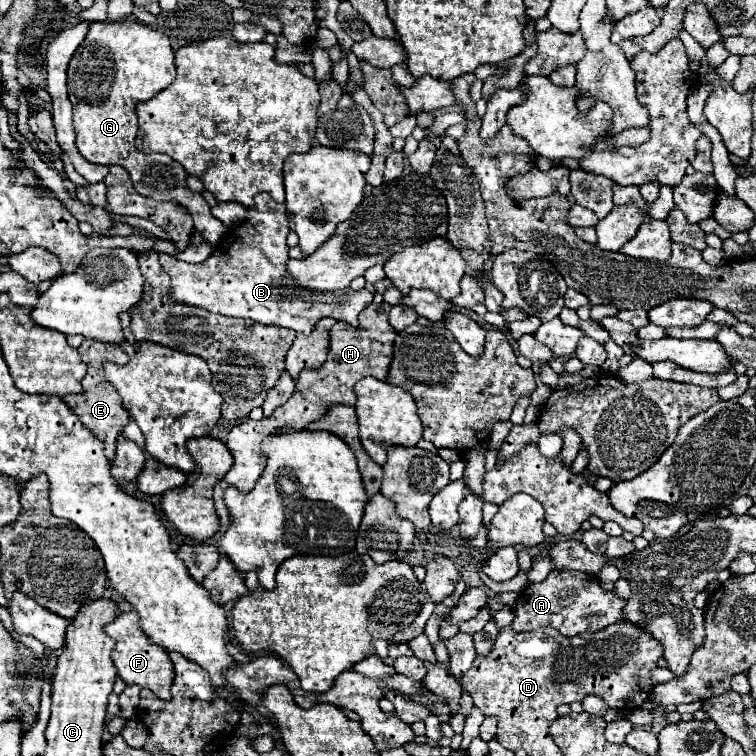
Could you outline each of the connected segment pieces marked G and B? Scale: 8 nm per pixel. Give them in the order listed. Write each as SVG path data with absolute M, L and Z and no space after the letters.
M126 18L122 22L92 22L84 42L74 52L74 56L68 64L68 94L70 94L70 102L74 104L72 126L76 132L76 146L78 146L78 152L92 164L102 164L102 166L118 164L118 166L126 168L126 172L132 176L132 184L140 196L146 196L146 198L152 198L158 202L178 202L194 218L194 226L202 234L202 238L208 240L210 244L218 244L228 230L224 228L224 224L220 220L216 220L212 216L208 202L200 194L188 190L186 170L166 154L158 154L158 156L144 154L134 146L134 138L136 138L136 130L138 130L136 104L154 98L160 90L170 86L174 82L174 78L176 78L174 52L170 46L170 38L164 32L152 30L146 24L140 24L132 18Z
M256 194L254 202L256 204L248 208L244 224L230 232L224 254L218 256L218 252L214 252L202 264L188 264L166 253L158 254L162 268L172 278L172 298L180 304L198 306L222 316L250 318L260 324L276 324L304 334L312 332L316 320L326 316L356 324L358 314L372 302L372 294L350 288L344 292L308 292L308 288L300 288L286 272L286 236L290 232L286 206L274 202L268 194Z

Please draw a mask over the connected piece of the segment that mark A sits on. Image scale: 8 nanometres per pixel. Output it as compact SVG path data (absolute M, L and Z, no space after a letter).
M552 570L544 582L528 584L520 592L520 596L516 600L516 606L514 606L516 618L512 622L512 628L516 632L528 632L532 628L550 626L550 628L556 628L558 632L562 632L564 636L576 636L576 634L582 634L582 632L598 632L598 630L604 630L610 624L620 622L624 606L626 606L626 600L618 598L612 590L610 592L604 590L594 574L584 574L584 572L576 572L576 570Z

